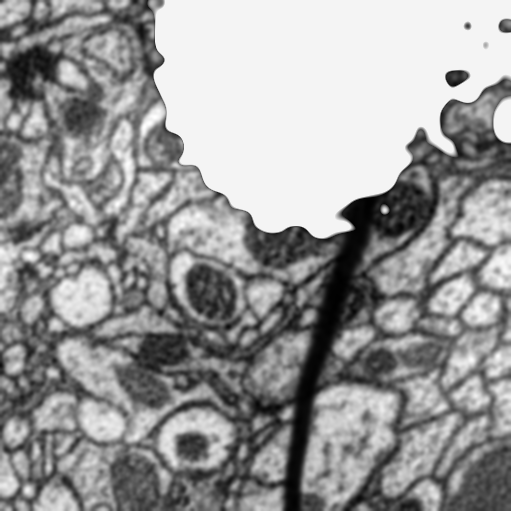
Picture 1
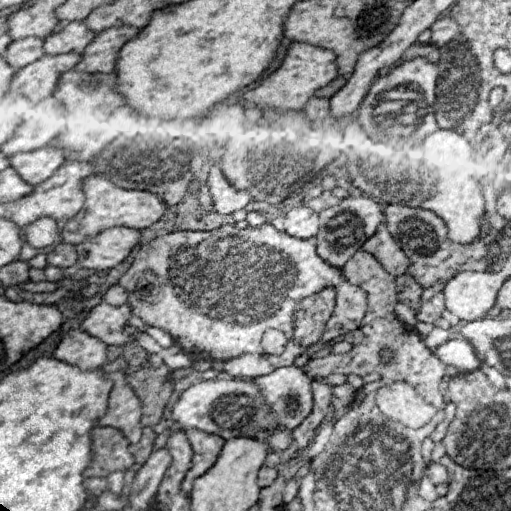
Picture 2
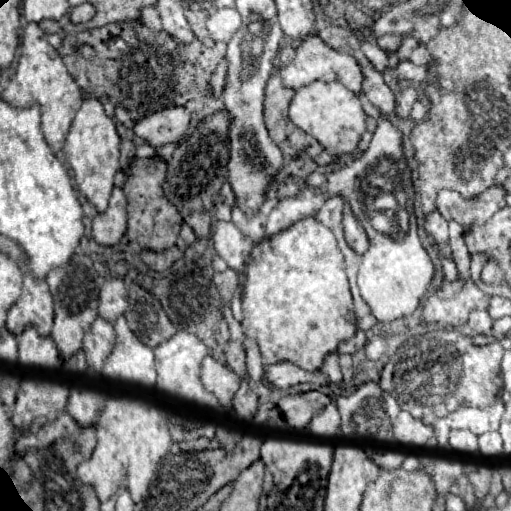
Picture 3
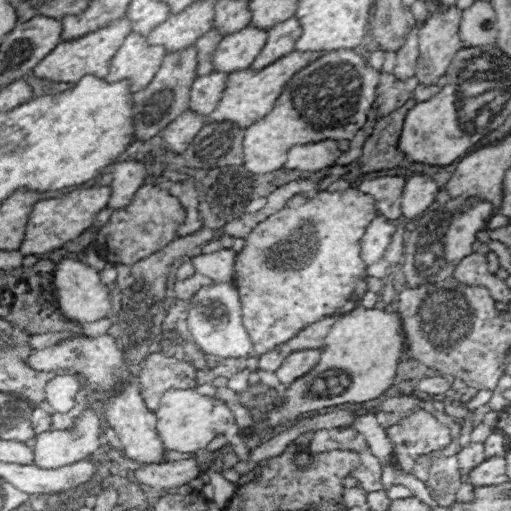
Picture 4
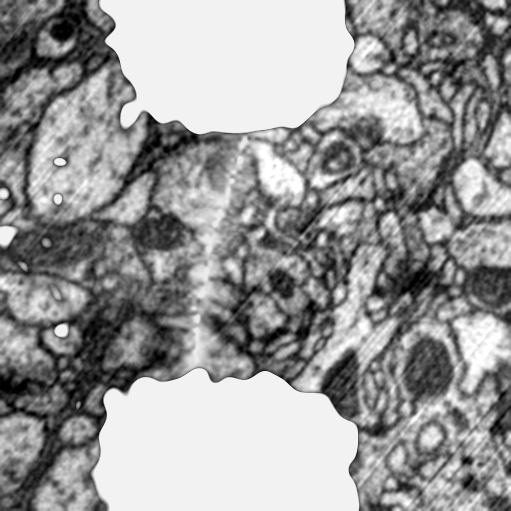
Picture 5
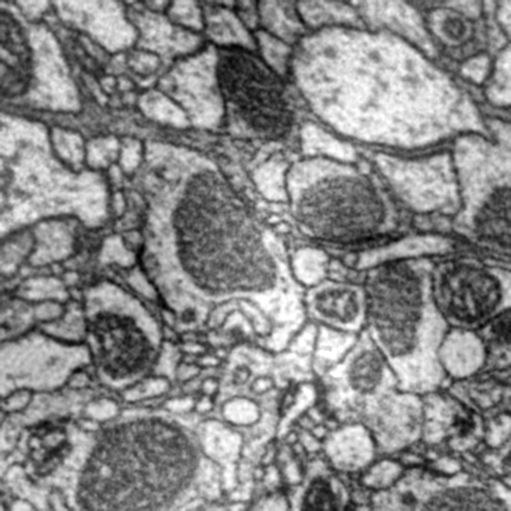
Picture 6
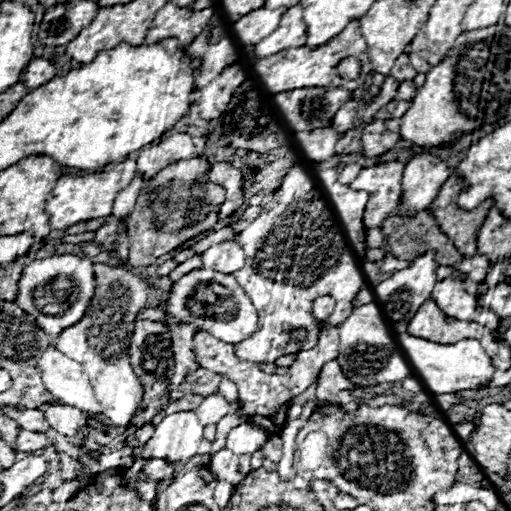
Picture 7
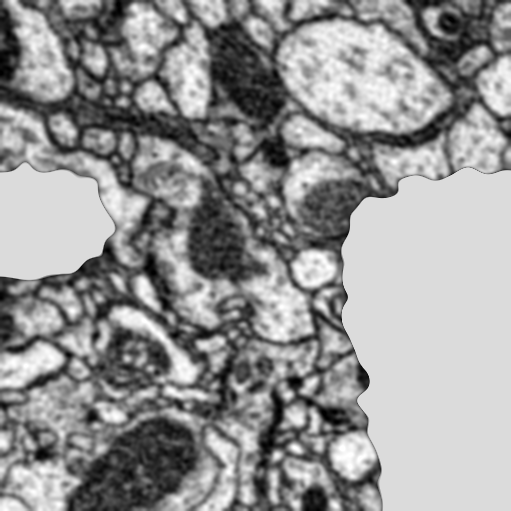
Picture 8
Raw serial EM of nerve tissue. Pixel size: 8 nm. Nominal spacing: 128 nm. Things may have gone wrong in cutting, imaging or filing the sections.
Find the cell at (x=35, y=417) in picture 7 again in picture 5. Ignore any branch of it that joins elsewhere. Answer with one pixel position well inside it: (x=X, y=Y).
(x=496, y=22)

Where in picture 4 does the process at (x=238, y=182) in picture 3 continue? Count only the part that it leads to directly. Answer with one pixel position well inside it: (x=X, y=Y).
(x=51, y=450)

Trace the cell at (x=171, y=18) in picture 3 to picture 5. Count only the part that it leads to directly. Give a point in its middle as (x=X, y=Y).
(x=380, y=108)

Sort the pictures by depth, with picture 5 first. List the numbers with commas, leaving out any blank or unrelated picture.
5, 8, 6, 2, 7, 1, 4, 3

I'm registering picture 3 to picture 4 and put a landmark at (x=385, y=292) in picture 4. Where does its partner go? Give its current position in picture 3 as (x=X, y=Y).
(x=370, y=346)

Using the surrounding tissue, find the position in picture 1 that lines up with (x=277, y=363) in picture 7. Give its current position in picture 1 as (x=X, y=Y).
(x=155, y=223)

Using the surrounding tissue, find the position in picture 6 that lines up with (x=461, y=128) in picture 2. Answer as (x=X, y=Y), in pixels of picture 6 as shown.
(x=484, y=356)

